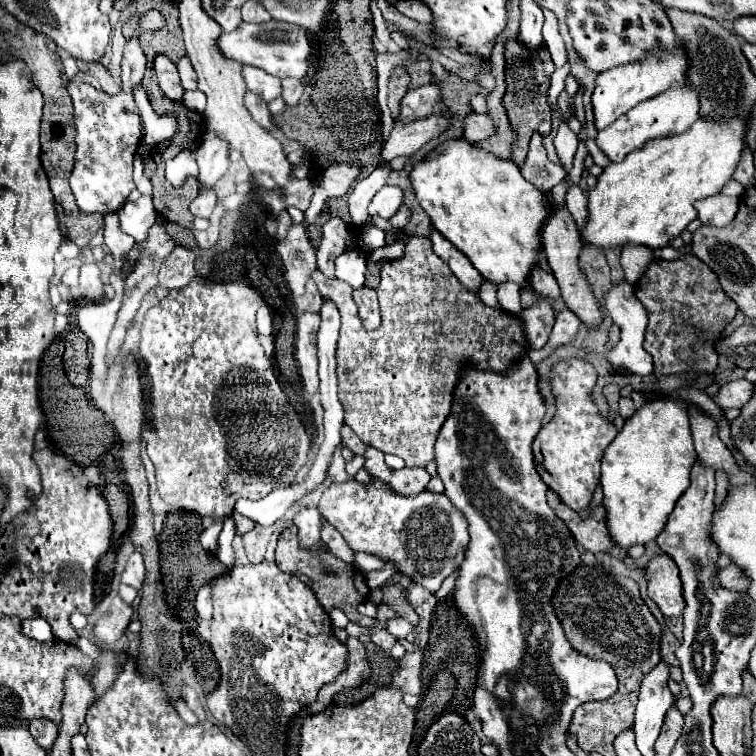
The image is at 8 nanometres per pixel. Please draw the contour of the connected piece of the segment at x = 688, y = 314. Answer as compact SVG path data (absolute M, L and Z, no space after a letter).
M693 254L669 262L655 260L637 282L635 294L649 314L645 350L653 356L653 374L657 378L687 372L711 374L717 368L717 354L711 352L709 340L719 336L735 318L737 304L723 292L715 272L707 264Z

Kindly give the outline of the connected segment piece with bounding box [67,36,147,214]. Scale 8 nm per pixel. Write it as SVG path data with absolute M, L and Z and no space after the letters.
M139 38L127 40L121 60L123 70L123 92L114 96L94 89L87 82L69 82L67 92L75 106L75 128L77 128L77 154L75 168L71 172L71 190L75 194L77 206L83 212L113 212L125 204L127 196L135 188L133 182L133 158L141 142L143 126L133 100L133 86L141 82L145 74L147 58L139 46Z

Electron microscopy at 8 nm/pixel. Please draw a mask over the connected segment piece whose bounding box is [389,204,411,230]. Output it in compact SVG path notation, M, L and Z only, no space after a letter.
M403 204L403 206L397 210L397 214L395 214L395 216L393 216L389 221L394 229L401 230L409 222L409 216L411 216L411 212L409 212L409 208Z

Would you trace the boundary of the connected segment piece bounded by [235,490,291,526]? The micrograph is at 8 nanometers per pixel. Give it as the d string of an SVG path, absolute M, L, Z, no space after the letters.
M273 490L269 496L265 496L263 500L255 502L255 500L247 500L247 498L241 498L237 500L235 504L235 510L253 518L257 524L263 524L263 526L271 526L275 524L277 520L281 520L287 510L291 506L285 504L285 500L281 500L281 496L277 496L277 490Z

